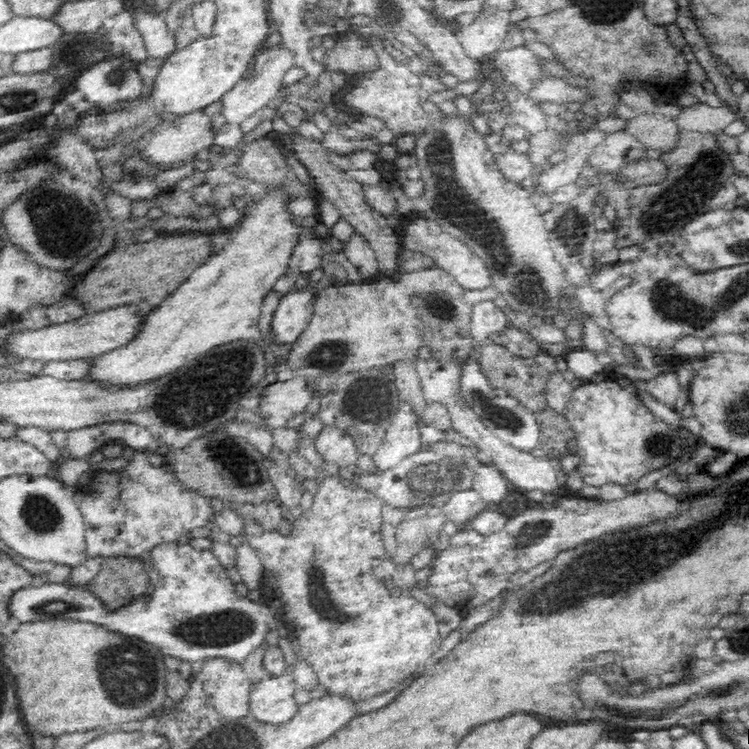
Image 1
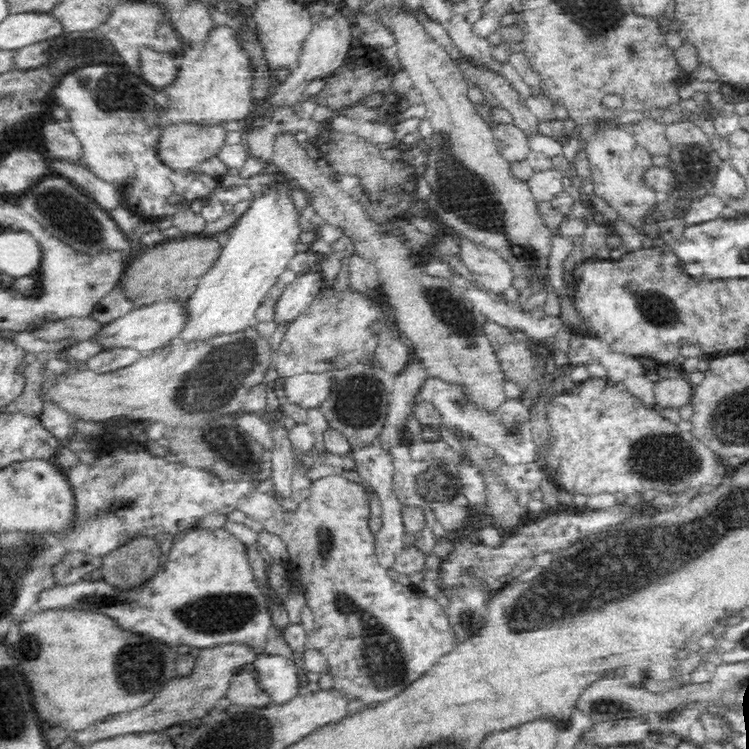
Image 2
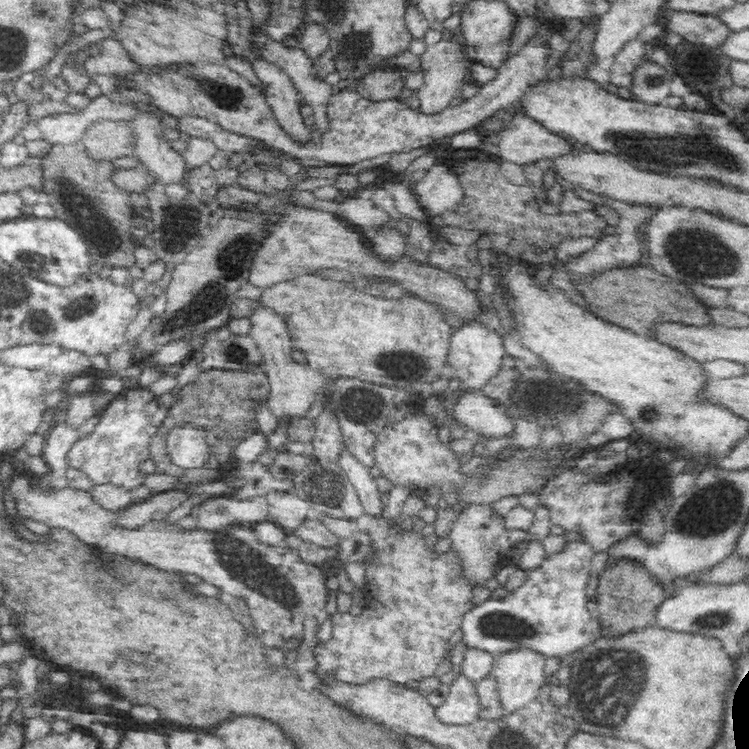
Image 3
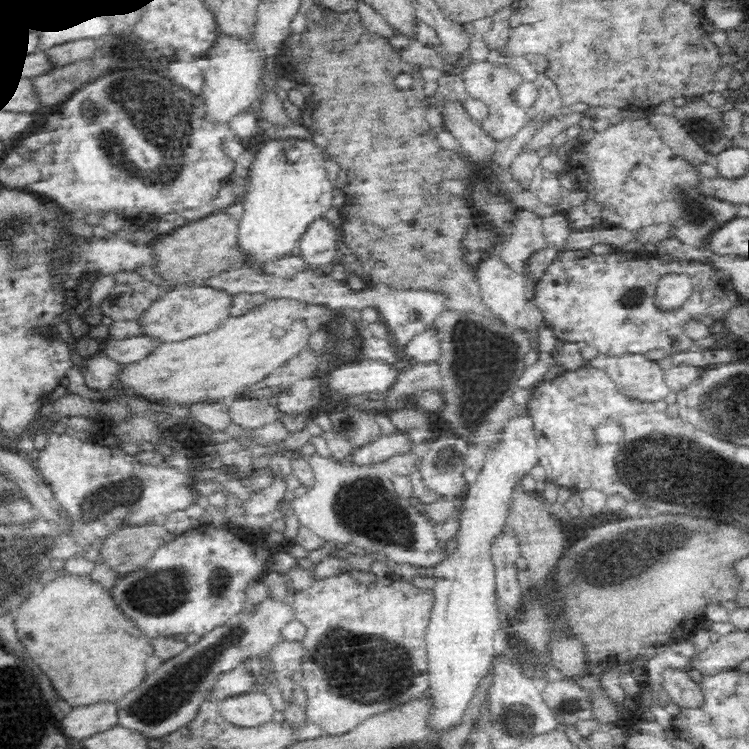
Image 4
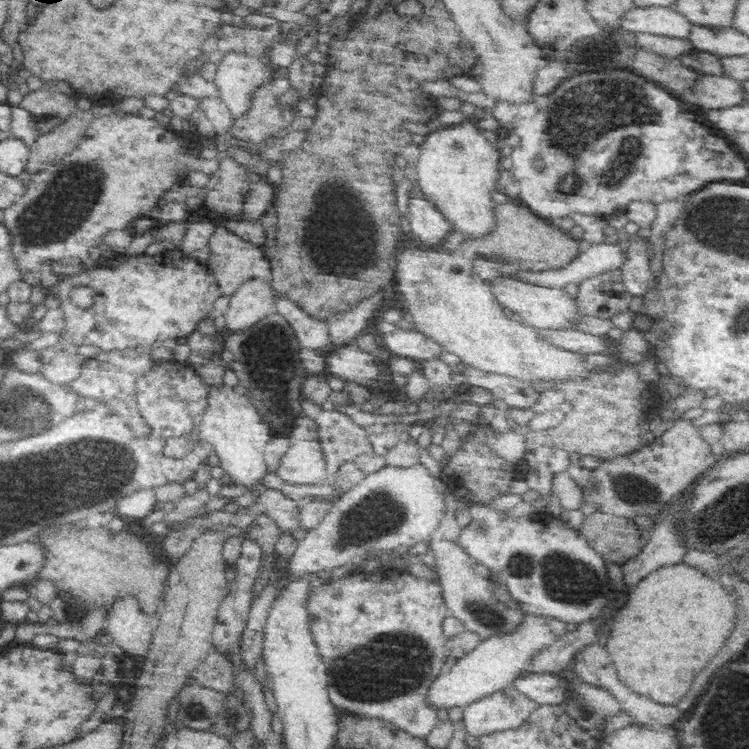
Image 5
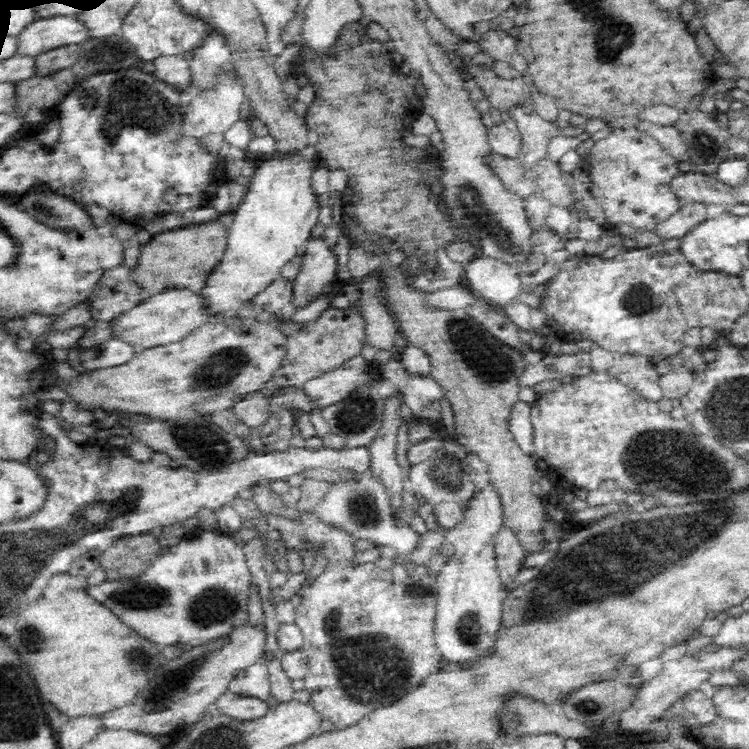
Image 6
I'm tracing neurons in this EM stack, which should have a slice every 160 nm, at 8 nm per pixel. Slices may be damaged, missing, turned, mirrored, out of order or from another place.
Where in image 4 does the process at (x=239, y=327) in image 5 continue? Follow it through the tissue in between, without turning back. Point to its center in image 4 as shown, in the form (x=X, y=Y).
(x=503, y=292)

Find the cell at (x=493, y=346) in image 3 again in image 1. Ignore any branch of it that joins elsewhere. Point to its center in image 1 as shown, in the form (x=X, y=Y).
(x=292, y=316)

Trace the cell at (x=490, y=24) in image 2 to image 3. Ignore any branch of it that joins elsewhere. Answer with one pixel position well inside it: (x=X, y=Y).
(x=283, y=99)

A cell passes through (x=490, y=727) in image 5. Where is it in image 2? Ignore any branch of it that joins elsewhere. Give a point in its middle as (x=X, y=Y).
(x=244, y=692)

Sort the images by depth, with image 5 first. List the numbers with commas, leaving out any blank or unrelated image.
5, 4, 6, 2, 1, 3

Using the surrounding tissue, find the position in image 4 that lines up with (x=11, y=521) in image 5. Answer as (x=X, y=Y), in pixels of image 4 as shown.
(x=737, y=521)

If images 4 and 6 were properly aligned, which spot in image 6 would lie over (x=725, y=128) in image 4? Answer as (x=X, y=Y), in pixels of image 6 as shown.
(x=725, y=128)

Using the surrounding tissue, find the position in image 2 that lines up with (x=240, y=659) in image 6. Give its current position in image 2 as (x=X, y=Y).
(x=252, y=653)

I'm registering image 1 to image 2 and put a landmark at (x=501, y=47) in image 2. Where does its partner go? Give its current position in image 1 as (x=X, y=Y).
(x=506, y=54)

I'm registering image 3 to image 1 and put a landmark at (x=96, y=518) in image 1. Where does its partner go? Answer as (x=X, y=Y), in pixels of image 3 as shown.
(x=665, y=505)

